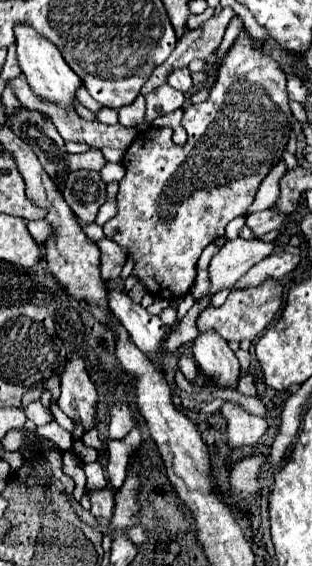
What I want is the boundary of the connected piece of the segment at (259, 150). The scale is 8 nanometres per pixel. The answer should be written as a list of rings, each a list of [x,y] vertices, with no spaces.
[[[245,28],[223,58],[217,78],[207,102],[185,108],[181,120],[181,126],[187,130],[185,146],[177,146],[171,140],[171,128],[149,128],[137,134],[123,156],[127,174],[119,182],[117,214],[103,226],[107,238],[129,248],[129,254],[135,258],[133,274],[155,298],[175,300],[189,292],[195,280],[195,262],[203,248],[217,236],[223,236],[225,226],[251,206],[259,184],[281,160],[289,140],[293,114],[289,110],[285,74],[273,58],[261,54],[257,40]]]

